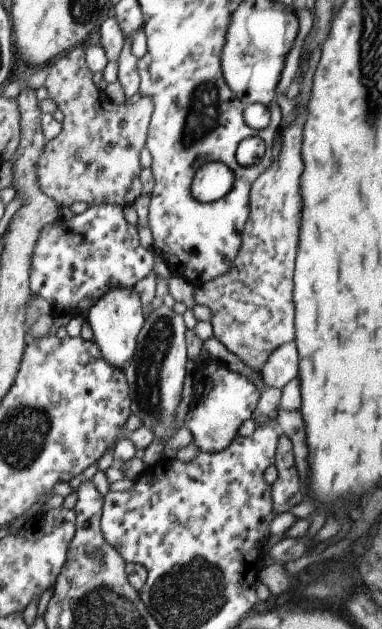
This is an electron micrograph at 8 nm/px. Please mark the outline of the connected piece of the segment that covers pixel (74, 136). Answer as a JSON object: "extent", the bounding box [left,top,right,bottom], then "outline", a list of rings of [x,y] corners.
{"extent":[37,45,154,208],"outline":[[[78,45],[51,64],[44,87],[63,113],[61,133],[46,142],[43,154],[37,160],[38,182],[45,196],[67,207],[75,202],[117,204],[122,208],[134,204],[142,196],[140,153],[146,147],[154,110],[151,96],[107,111],[99,103],[98,88],[87,68],[84,45]]]}

